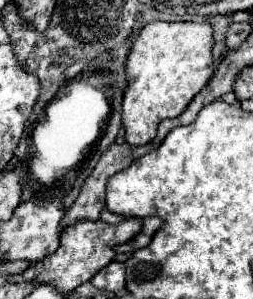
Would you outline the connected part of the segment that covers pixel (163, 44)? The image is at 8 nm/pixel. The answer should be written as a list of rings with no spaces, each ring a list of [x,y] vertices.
[[[153,21],[153,23],[149,23],[149,25],[145,25],[143,29],[141,29],[141,33],[139,33],[139,37],[135,39],[135,43],[133,43],[133,47],[131,47],[131,53],[129,53],[129,57],[127,57],[127,81],[129,81],[129,85],[127,85],[127,89],[125,89],[125,97],[123,97],[123,127],[125,127],[125,139],[131,143],[131,145],[145,145],[145,143],[149,143],[153,137],[155,137],[155,133],[157,133],[157,127],[159,127],[159,121],[163,121],[163,119],[167,119],[167,117],[179,117],[183,111],[185,111],[185,107],[189,105],[189,101],[213,79],[213,75],[215,75],[215,69],[209,69],[211,65],[213,65],[213,43],[215,43],[215,39],[213,39],[213,25],[209,23],[209,21]]]

